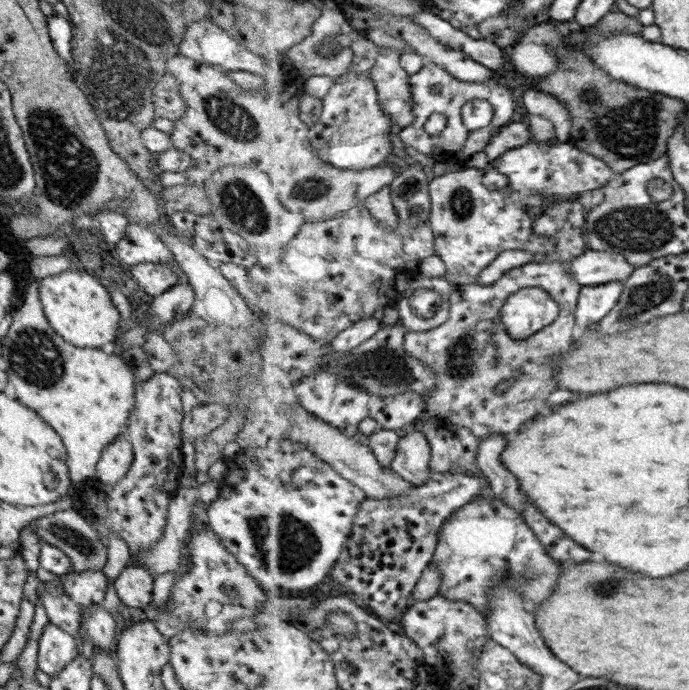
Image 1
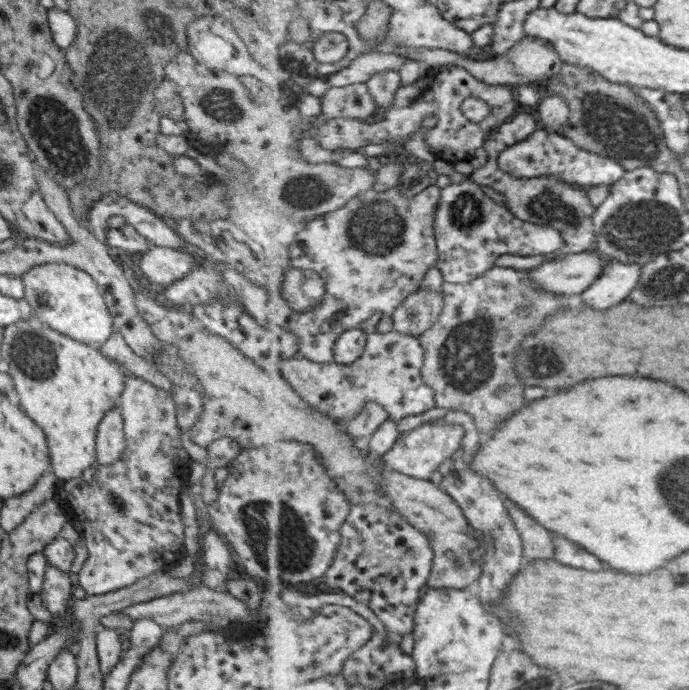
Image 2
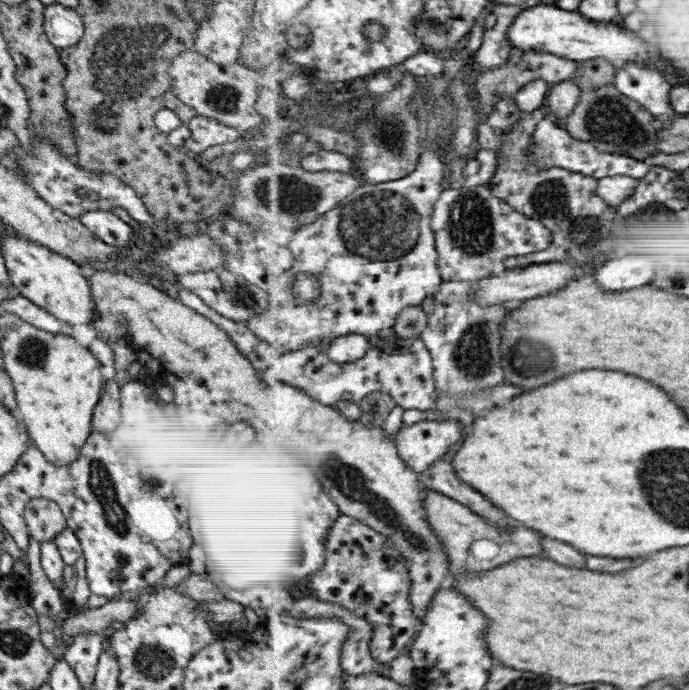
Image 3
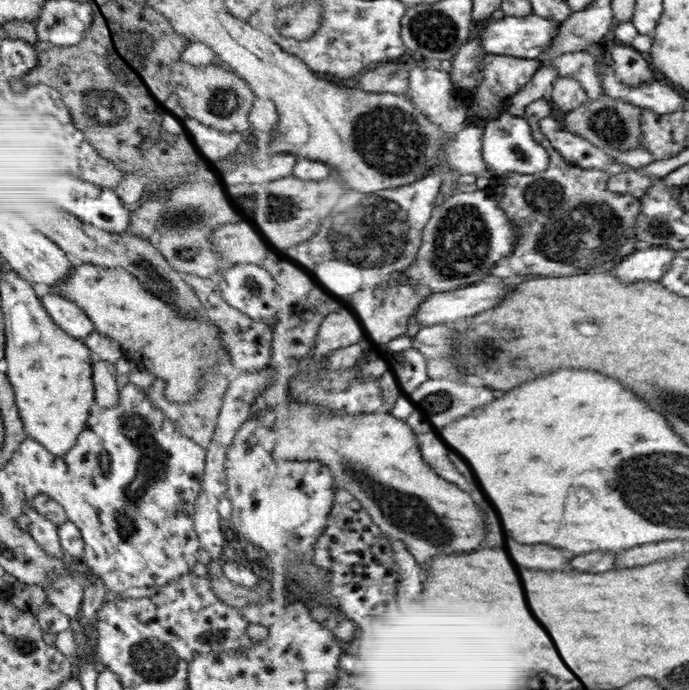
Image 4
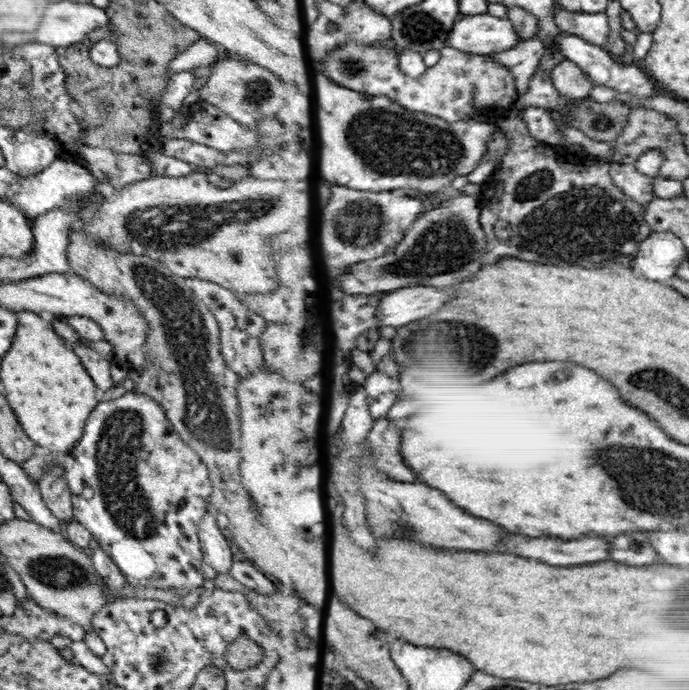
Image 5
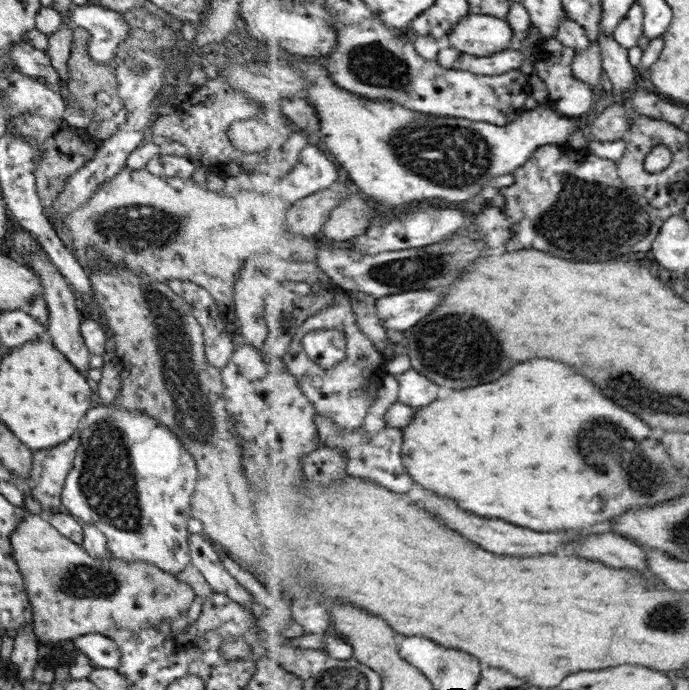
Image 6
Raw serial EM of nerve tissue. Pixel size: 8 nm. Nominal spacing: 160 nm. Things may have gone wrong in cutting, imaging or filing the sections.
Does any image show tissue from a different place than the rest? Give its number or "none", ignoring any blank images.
none

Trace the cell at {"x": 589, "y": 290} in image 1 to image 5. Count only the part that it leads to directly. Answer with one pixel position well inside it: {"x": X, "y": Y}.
{"x": 660, "y": 256}

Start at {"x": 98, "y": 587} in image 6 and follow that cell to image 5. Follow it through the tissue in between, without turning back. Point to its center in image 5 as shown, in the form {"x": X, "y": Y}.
{"x": 60, "y": 579}

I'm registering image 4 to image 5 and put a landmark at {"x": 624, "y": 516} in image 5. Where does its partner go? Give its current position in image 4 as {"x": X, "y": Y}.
{"x": 623, "y": 520}

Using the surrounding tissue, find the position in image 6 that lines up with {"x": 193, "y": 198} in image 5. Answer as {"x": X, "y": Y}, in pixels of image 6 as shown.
{"x": 182, "y": 198}

